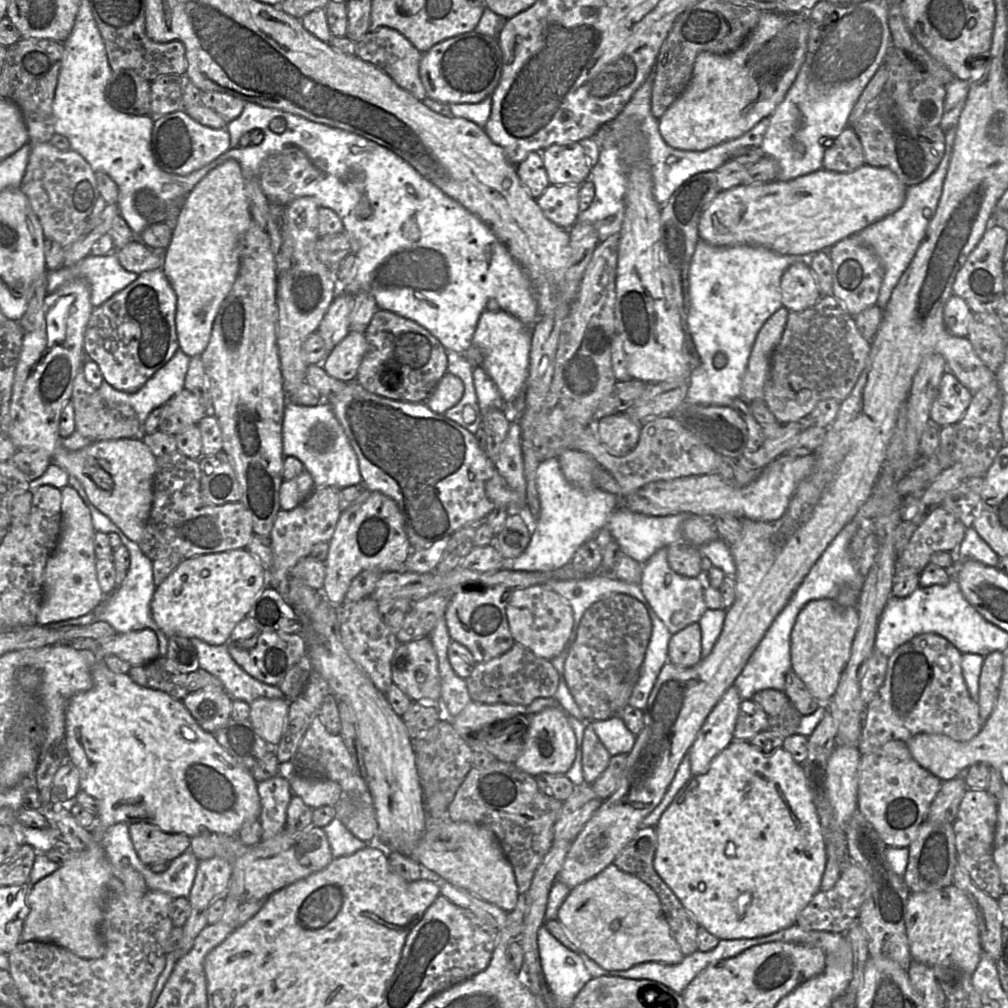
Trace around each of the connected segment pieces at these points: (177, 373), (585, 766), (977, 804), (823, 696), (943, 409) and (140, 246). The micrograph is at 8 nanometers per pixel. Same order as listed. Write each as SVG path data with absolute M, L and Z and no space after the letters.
M178 348L172 358L157 370L137 392L119 391L103 380L97 389L98 393L107 403L127 404L135 410L139 428L134 438L143 440L146 435L145 420L149 413L157 407L162 407L184 389L190 359L191 357Z
M586 727L582 743L582 770L584 781L592 784L605 771L611 755L591 727Z
M967 789L953 822L957 862L966 869L976 886L994 899L1005 892L993 858L993 843L997 824L998 803L985 790Z
M834 599L810 601L796 618L790 638L792 670L821 704L831 700L839 685L858 625L857 607L841 606Z
M946 371L941 377L938 394L931 405L931 423L938 428L958 423L969 407L972 395L951 372Z
M135 238L121 249L114 251L120 264L129 272L143 272L162 268L164 251L154 251Z

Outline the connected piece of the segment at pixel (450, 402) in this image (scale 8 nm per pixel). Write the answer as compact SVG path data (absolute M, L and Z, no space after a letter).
M446 372L427 398L426 404L433 412L444 415L448 409L460 401L463 393L464 384L462 380Z

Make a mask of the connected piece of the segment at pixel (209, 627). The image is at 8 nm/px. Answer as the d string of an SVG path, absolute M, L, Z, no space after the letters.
M248 549L199 555L184 559L156 588L151 614L168 637L196 637L219 646L229 642L233 629L247 617L267 585L267 571Z

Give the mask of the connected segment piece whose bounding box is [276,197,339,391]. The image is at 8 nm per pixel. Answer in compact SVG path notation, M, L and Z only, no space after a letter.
M301 197L293 200L287 206L287 220L289 233L293 244L293 263L291 268L278 278L276 303L276 343L278 348L280 370L283 377L285 391L291 391L297 386L305 383L305 376L308 364L302 355L302 345L312 334L316 333L327 310L336 298L339 290L337 275L334 275L319 260L316 246L320 240L318 210L320 205L311 197Z

